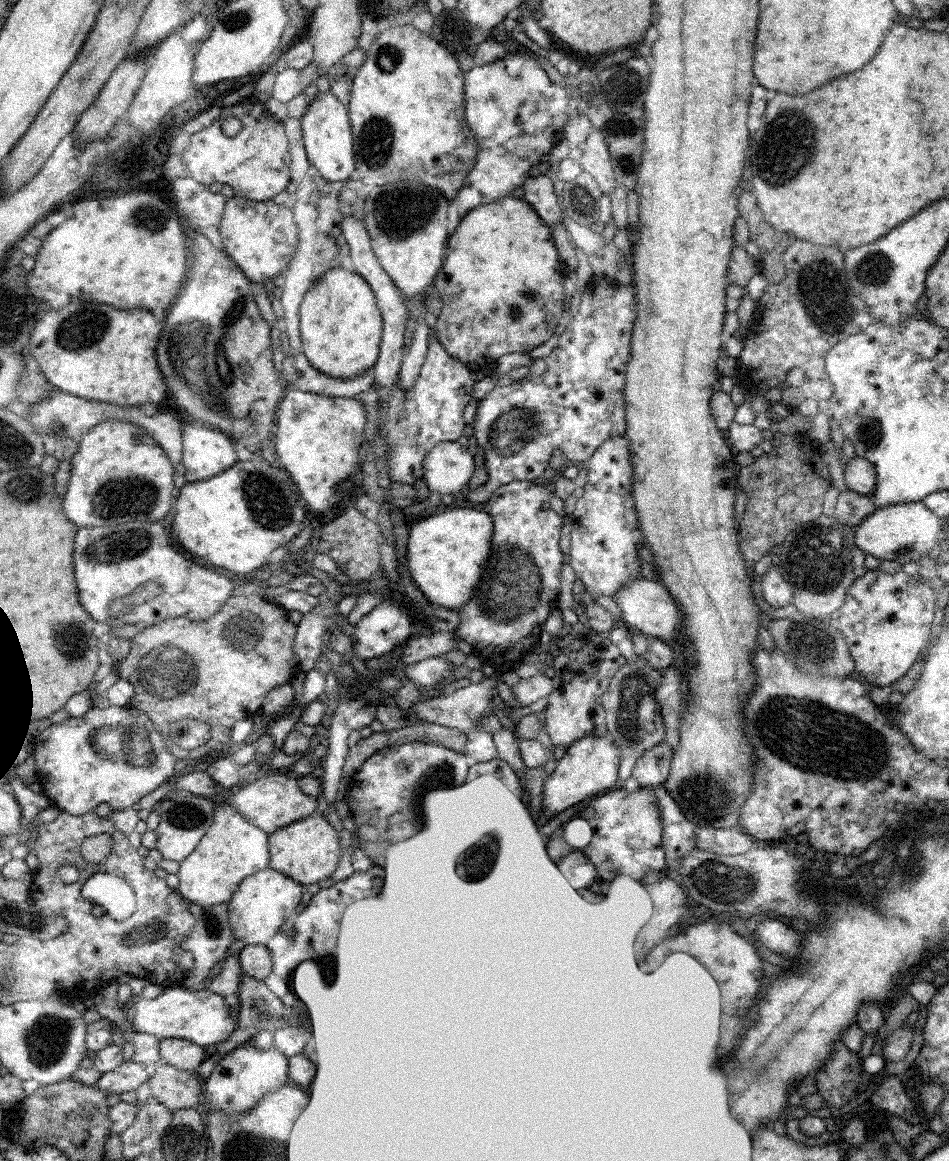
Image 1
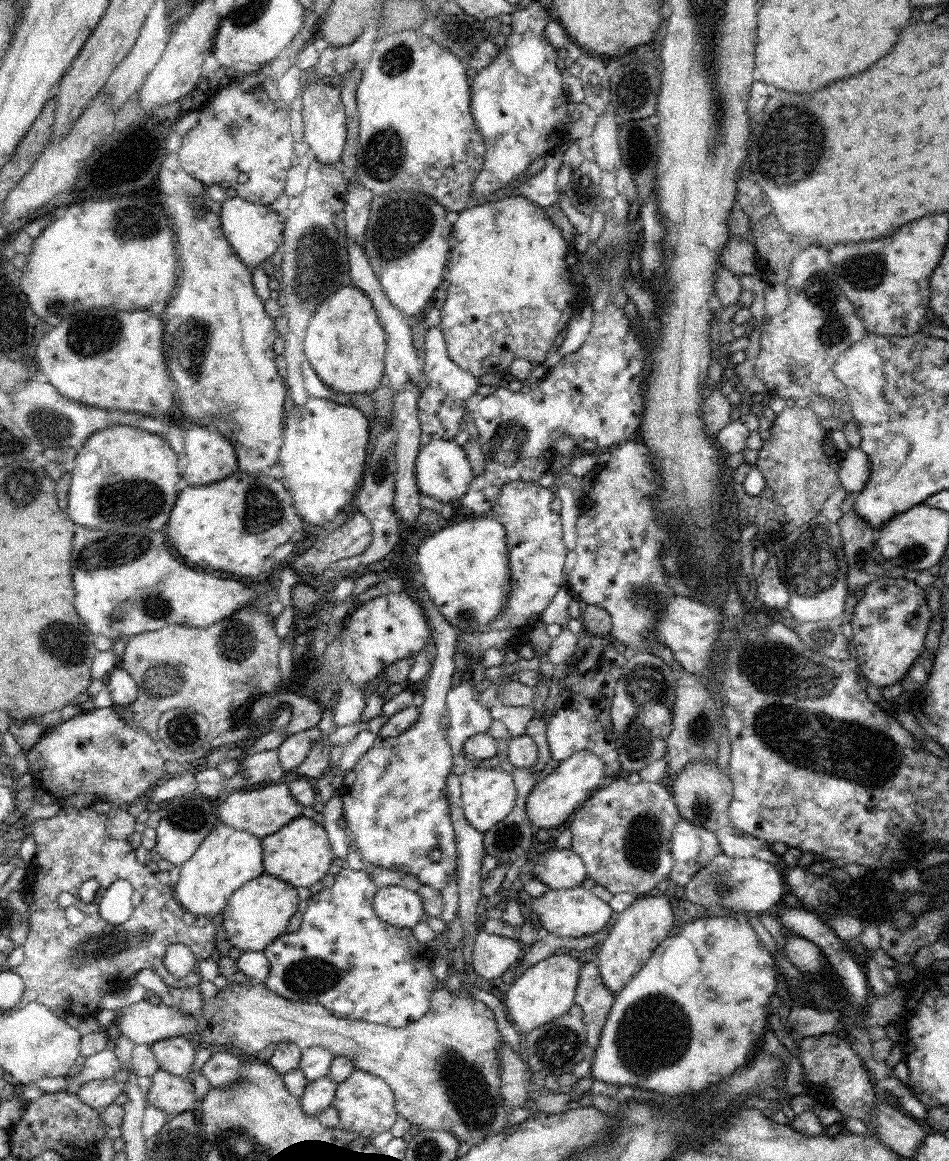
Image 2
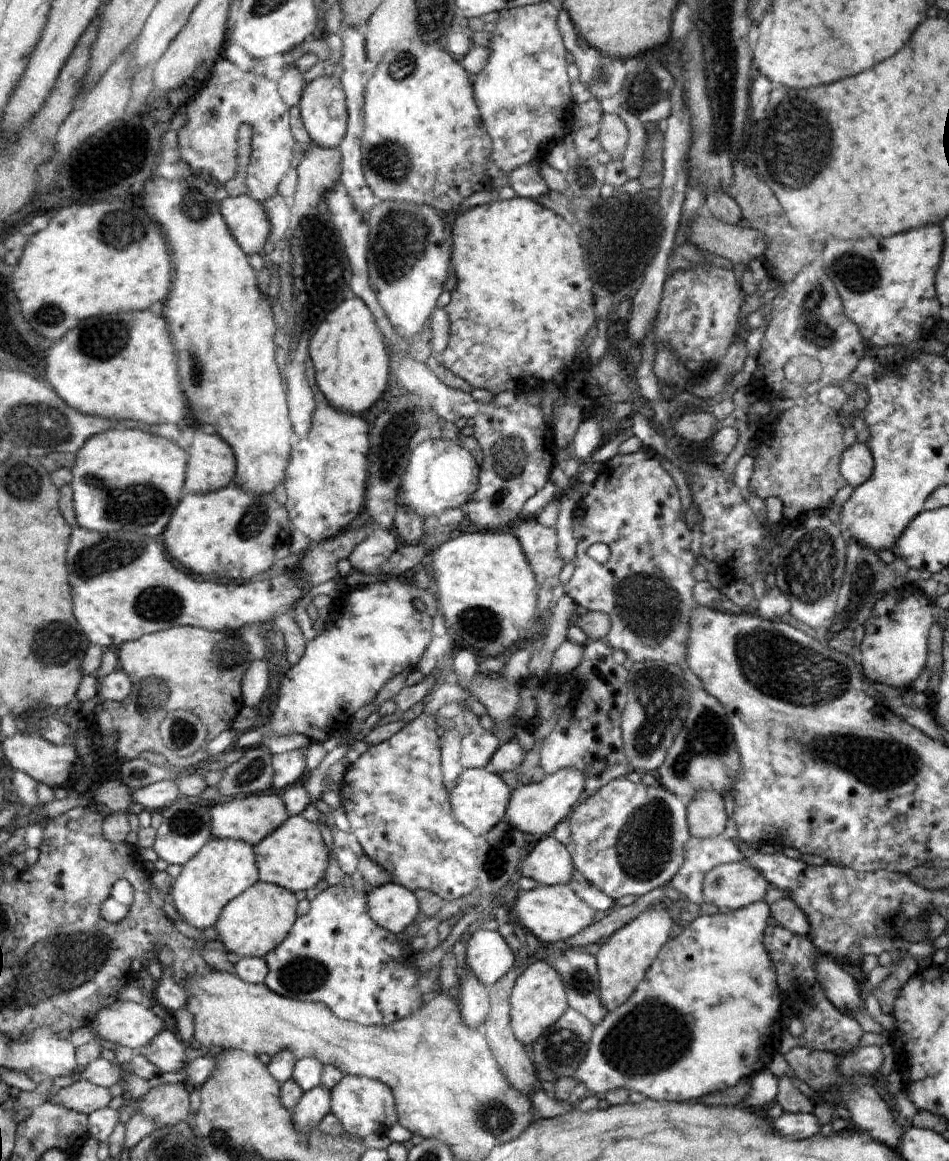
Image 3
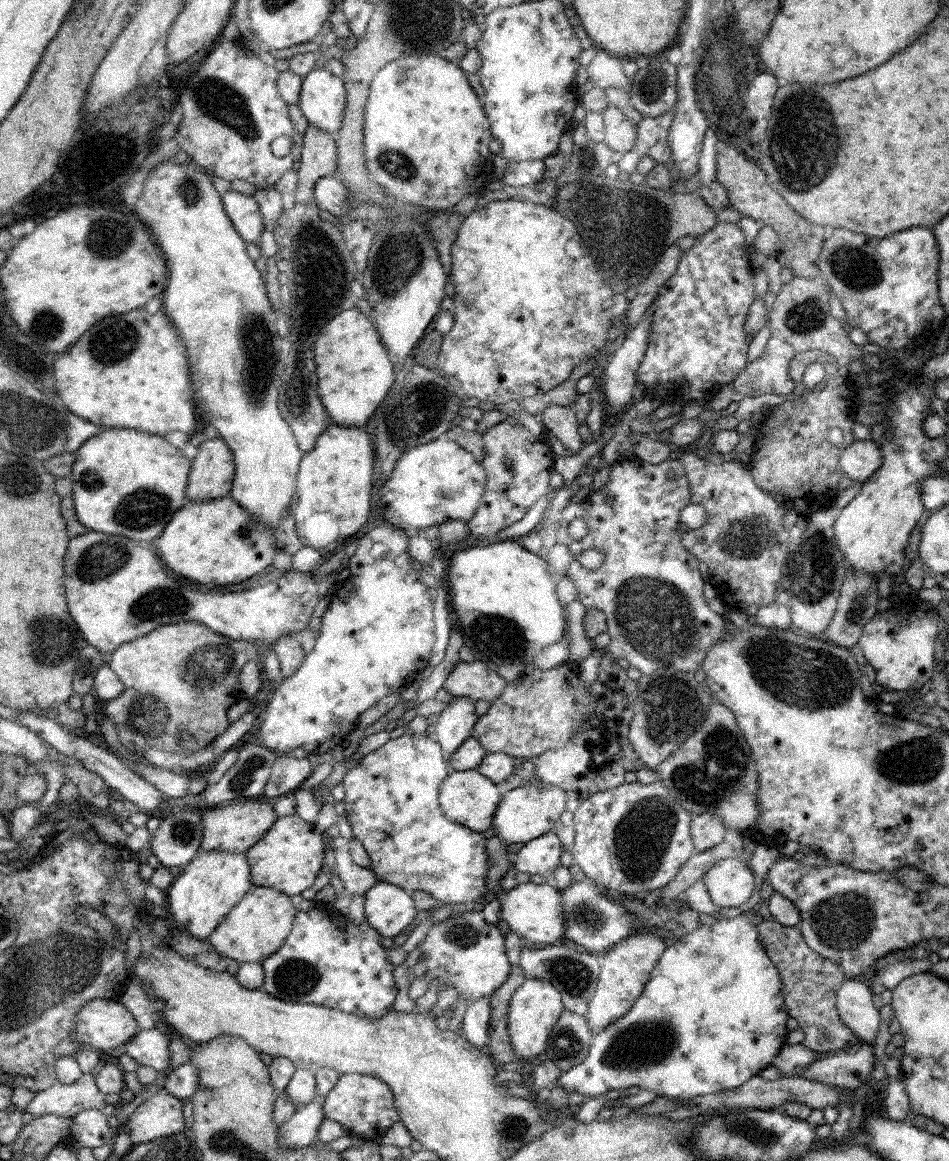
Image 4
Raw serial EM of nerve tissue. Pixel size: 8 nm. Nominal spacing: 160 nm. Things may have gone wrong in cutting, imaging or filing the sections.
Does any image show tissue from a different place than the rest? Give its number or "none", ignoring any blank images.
none

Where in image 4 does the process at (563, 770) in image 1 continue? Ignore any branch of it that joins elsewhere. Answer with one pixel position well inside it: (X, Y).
(527, 813)

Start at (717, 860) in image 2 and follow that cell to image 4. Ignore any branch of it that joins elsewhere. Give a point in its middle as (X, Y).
(729, 884)

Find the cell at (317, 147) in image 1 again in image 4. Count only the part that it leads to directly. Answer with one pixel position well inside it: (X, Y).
(322, 100)

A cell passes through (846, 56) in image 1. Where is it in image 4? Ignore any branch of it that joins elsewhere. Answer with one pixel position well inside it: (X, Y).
(843, 22)

